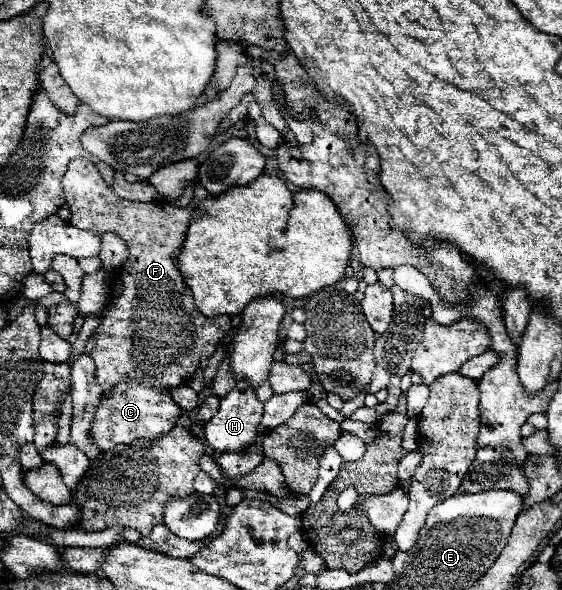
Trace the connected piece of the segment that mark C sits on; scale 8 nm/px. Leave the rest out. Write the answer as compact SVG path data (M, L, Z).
M135 380L119 382L95 406L89 438L101 452L109 450L117 444L129 444L137 438L155 440L159 436L165 436L175 426L179 412L181 412L181 408L171 400L169 390L155 390L153 386L145 386Z

